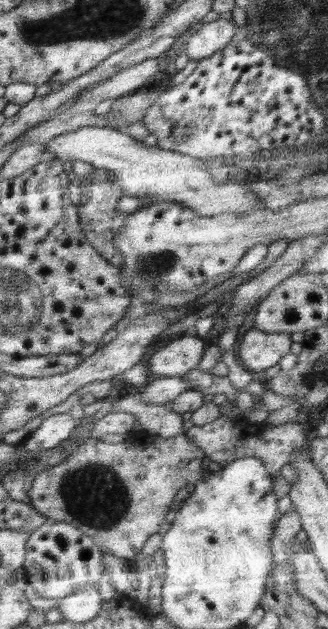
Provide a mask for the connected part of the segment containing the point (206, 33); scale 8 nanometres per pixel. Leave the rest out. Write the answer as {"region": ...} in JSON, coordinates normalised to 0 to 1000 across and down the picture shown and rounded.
{"region":[[[729,25],[707,30],[659,30],[616,38],[616,45],[585,54],[561,76],[576,95],[634,92],[677,79],[713,57],[732,37]]]}

